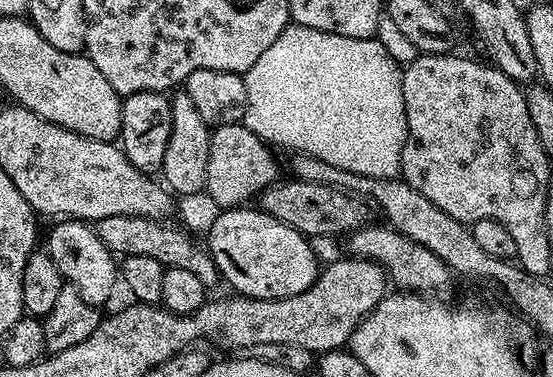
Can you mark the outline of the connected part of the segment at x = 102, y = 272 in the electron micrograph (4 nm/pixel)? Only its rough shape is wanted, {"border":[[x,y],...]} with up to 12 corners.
{"border":[[64,218],[46,251],[86,302],[118,288],[117,257],[91,223]]}

